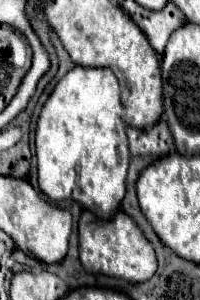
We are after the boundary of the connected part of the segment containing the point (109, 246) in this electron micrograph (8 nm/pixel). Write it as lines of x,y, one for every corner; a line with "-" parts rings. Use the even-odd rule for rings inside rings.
83,211
79,219
79,259
91,273
121,277
129,283
143,283
157,271
157,259
151,243
143,237
127,213
119,211
113,221
99,221
91,211

